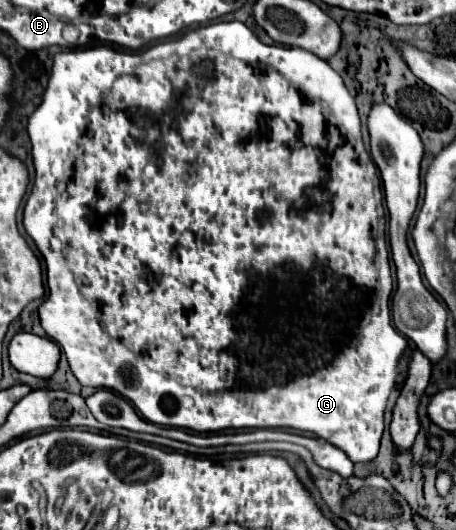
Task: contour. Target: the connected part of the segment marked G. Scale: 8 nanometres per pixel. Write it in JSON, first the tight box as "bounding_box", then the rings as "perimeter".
{"bounding_box":[22,21,408,463],"perimeter":[[[220,21],[212,23],[212,25],[206,25],[206,27],[190,29],[190,31],[182,33],[180,39],[156,43],[142,53],[120,53],[120,51],[114,51],[112,47],[62,51],[54,57],[52,77],[48,81],[48,87],[46,87],[46,93],[44,93],[44,99],[42,99],[40,107],[28,119],[28,137],[30,137],[30,143],[32,143],[34,187],[32,187],[32,191],[28,195],[28,201],[24,205],[22,225],[24,225],[26,235],[36,243],[40,255],[44,257],[46,277],[48,277],[48,293],[46,293],[42,305],[38,307],[38,317],[40,317],[40,325],[46,331],[46,335],[56,345],[60,345],[62,353],[68,359],[70,371],[74,373],[74,377],[82,385],[96,387],[96,389],[102,387],[102,389],[110,389],[110,391],[122,395],[124,399],[128,399],[140,411],[140,415],[146,421],[156,423],[156,425],[164,425],[164,427],[190,429],[190,431],[196,431],[196,433],[216,433],[216,431],[224,431],[224,429],[276,428],[295,432],[306,431],[306,433],[312,433],[316,437],[332,443],[334,447],[342,449],[350,457],[350,461],[354,461],[354,463],[372,461],[378,455],[380,437],[382,437],[382,431],[384,431],[384,407],[386,407],[390,391],[396,385],[398,359],[406,351],[408,343],[392,327],[390,309],[388,309],[388,297],[392,293],[392,277],[389,246],[385,236],[386,207],[381,179],[377,167],[374,167],[369,150],[362,143],[360,116],[356,103],[350,97],[348,89],[344,87],[342,77],[326,61],[322,61],[314,53],[298,49],[298,47],[264,45],[246,25],[240,25],[240,21]]]}

